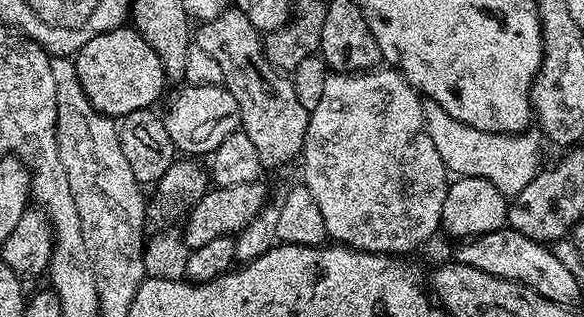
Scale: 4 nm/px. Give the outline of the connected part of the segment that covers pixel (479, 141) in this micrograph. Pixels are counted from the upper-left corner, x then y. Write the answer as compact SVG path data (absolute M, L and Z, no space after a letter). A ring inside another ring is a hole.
M430 101L424 103L423 109L425 130L431 136L431 144L435 144L435 152L439 152L445 169L454 175L460 170L533 170L533 147L539 144L536 137L477 130L455 120L455 116L447 116L439 104ZM525 154L529 154L529 162L525 162Z

